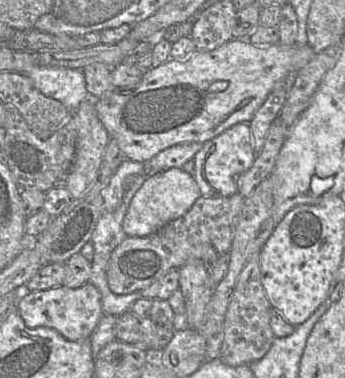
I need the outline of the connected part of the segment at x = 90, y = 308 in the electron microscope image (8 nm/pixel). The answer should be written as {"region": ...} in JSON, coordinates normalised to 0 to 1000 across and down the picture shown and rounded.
{"region":[[[261,746],[217,765],[177,754],[125,770],[75,772],[49,794],[46,812],[81,868],[151,868],[200,902],[261,897],[301,831],[293,780]]]}

